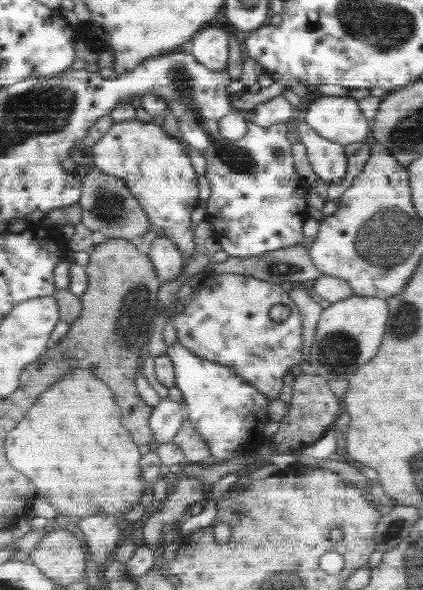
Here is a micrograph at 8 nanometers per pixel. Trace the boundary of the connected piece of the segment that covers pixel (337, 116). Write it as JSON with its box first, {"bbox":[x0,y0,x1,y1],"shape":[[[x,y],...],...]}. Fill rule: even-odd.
{"bbox":[304,96,369,146],"shape":[[[321,96],[308,104],[306,109],[304,123],[327,140],[344,146],[365,142],[369,122],[361,114],[356,99]]]}

